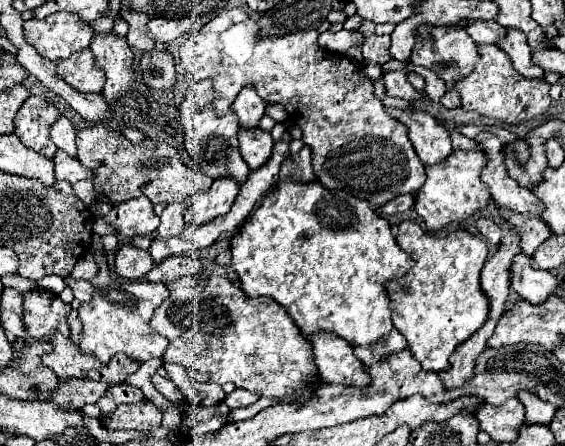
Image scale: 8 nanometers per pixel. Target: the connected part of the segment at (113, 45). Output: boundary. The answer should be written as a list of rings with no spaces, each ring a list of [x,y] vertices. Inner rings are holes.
[[[115,34],[93,36],[91,52],[95,56],[95,64],[103,70],[107,82],[101,90],[103,98],[109,104],[115,104],[125,94],[129,94],[135,86],[133,74],[133,52],[125,38],[117,38]]]

